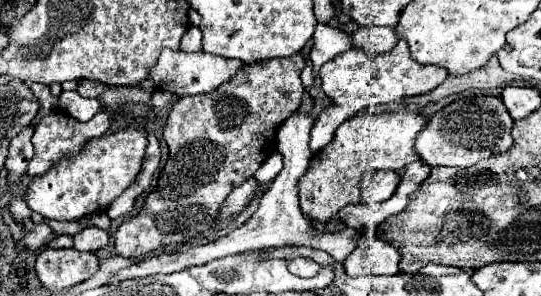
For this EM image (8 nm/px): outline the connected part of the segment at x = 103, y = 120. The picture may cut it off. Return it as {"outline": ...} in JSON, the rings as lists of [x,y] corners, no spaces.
{"outline":[[[101,110],[91,119],[91,128],[88,122],[79,122],[73,116],[65,114],[65,112],[53,112],[49,116],[45,116],[37,126],[35,126],[35,134],[33,134],[33,146],[35,146],[35,156],[29,162],[29,170],[27,176],[35,178],[45,174],[49,168],[53,168],[59,160],[75,156],[85,143],[92,137],[99,137],[105,134],[111,126],[111,120],[108,112]]]}

